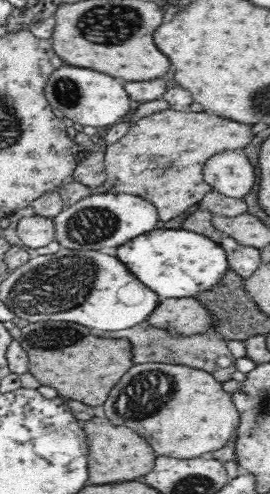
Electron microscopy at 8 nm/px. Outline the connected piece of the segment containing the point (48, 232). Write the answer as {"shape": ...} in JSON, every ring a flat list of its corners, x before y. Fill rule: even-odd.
{"shape":[[31,216,22,217,18,222,17,234,24,247,35,252,55,240,53,218]]}

